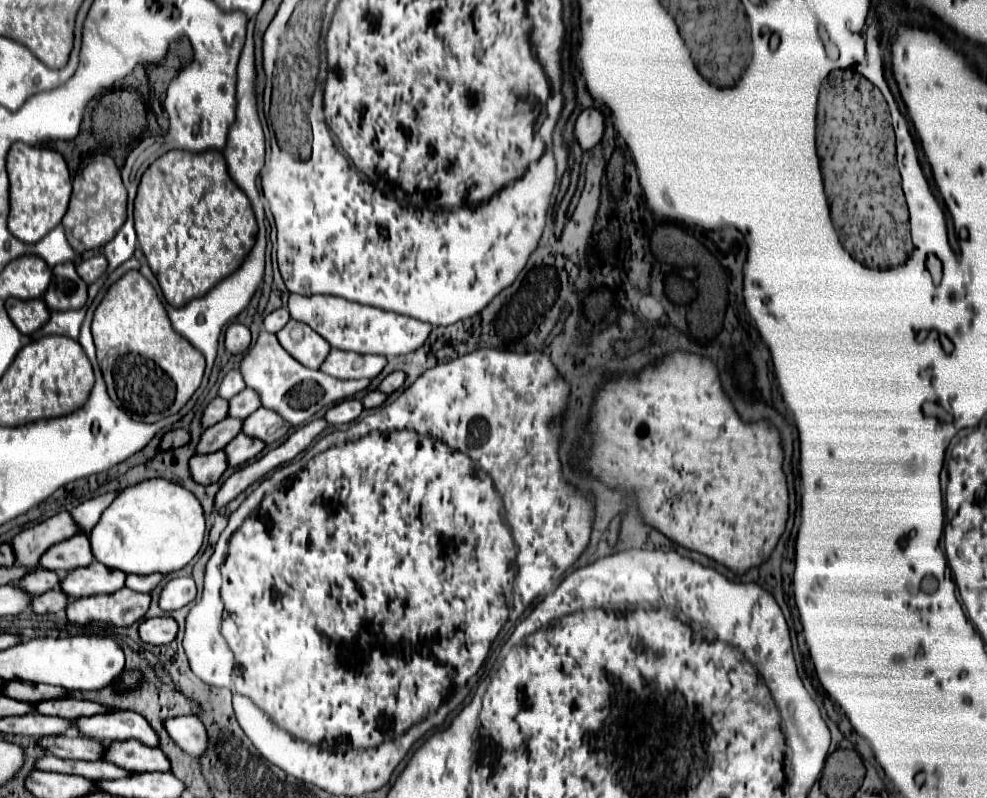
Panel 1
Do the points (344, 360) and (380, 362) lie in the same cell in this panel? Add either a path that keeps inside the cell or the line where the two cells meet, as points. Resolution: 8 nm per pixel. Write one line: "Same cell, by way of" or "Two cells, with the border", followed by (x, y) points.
Same cell, by way of (350, 373), (371, 367)

